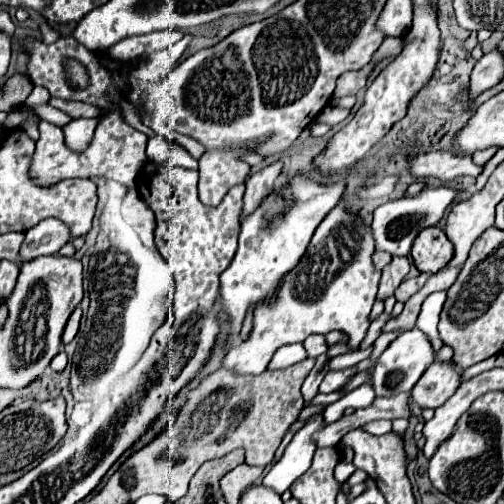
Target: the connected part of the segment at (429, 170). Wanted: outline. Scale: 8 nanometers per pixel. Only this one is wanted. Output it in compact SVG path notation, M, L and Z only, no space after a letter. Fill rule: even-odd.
M437 151L437 153L421 153L411 159L411 173L417 179L441 179L449 181L461 175L471 175L479 177L483 173L483 167L475 165L471 157L459 157L459 153L447 153L447 151Z

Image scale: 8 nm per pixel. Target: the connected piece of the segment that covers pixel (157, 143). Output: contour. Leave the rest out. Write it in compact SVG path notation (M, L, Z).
M155 135L149 139L147 157L155 163L171 163L185 169L198 170L198 160L193 159L183 147L169 143L163 135Z

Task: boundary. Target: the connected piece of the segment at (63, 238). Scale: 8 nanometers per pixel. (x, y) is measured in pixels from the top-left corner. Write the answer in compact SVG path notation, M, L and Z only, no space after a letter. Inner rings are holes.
M45 219L29 233L25 233L23 249L21 249L21 261L33 261L33 257L43 257L43 255L53 255L57 253L65 243L71 241L69 229L65 223L59 219Z

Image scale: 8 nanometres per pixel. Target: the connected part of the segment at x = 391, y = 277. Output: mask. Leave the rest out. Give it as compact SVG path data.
M393 257L391 263L381 271L381 281L379 281L379 293L377 299L385 299L389 295L393 295L393 291L397 289L397 285L405 279L405 275L409 273L409 259L407 257Z

